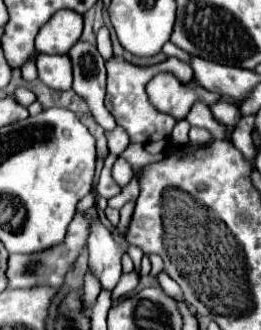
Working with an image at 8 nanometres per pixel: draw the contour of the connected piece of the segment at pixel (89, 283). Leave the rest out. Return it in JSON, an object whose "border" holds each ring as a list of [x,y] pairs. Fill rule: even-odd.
{"border":[[[91,271],[85,273],[85,287],[80,299],[85,305],[85,309],[91,309],[97,300],[97,295],[101,291],[101,285],[95,281],[95,277],[91,277]]]}

